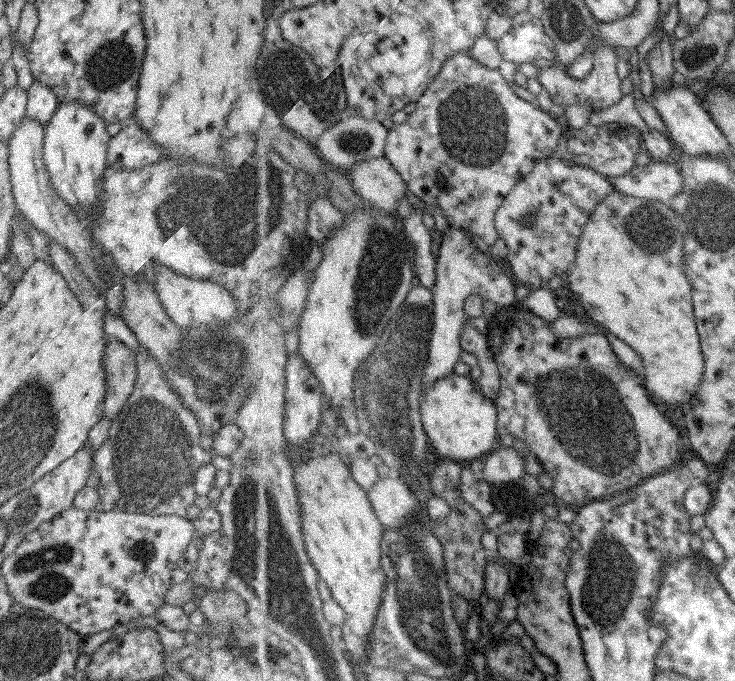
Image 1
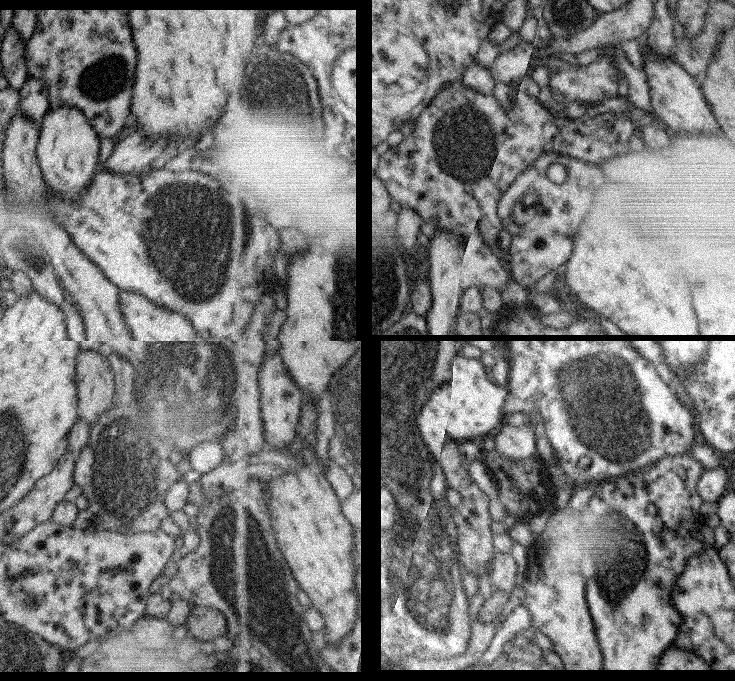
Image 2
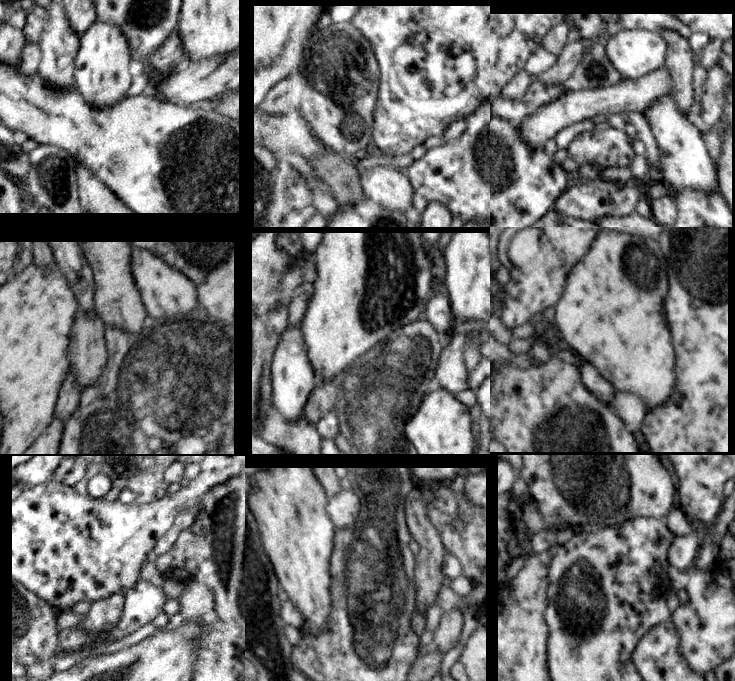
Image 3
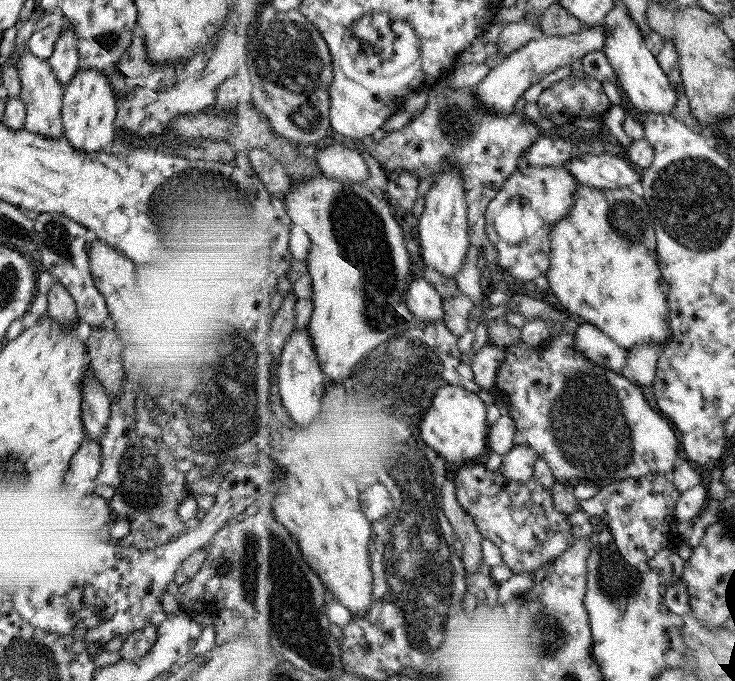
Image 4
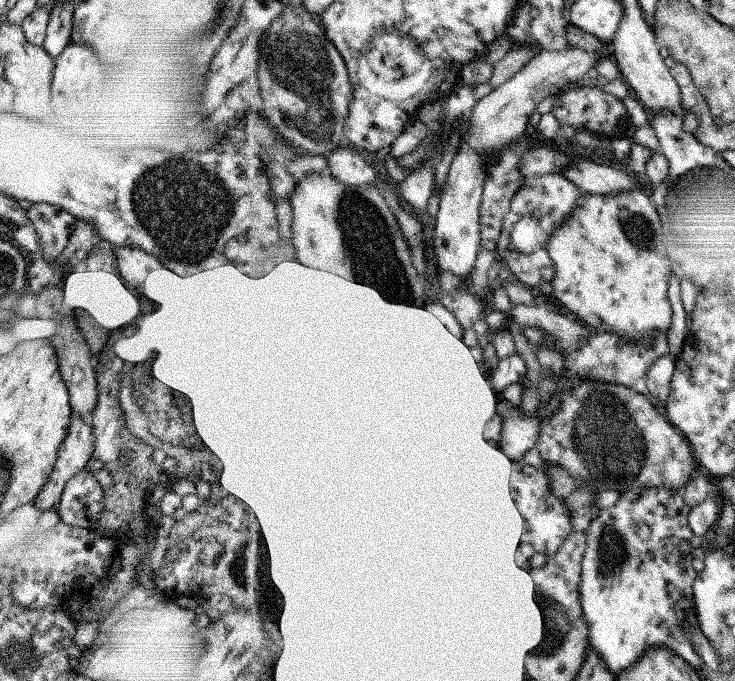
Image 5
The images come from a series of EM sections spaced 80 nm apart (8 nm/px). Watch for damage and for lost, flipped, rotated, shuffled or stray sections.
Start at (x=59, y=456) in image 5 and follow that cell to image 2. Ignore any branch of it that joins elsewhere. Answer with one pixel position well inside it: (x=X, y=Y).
(x=37, y=508)

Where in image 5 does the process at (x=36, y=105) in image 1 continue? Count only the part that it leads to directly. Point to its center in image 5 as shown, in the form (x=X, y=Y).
(x=58, y=29)

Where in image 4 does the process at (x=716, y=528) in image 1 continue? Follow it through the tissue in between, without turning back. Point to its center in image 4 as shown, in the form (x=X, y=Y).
(x=726, y=566)

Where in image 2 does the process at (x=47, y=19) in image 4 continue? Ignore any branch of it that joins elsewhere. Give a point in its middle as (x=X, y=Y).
(x=13, y=57)

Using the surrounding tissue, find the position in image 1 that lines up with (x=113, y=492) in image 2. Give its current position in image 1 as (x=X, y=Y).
(x=134, y=476)

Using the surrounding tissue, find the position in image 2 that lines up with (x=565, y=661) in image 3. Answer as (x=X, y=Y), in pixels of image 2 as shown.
(x=612, y=609)

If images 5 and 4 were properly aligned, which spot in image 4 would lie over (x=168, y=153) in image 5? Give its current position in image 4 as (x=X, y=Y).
(x=179, y=164)

